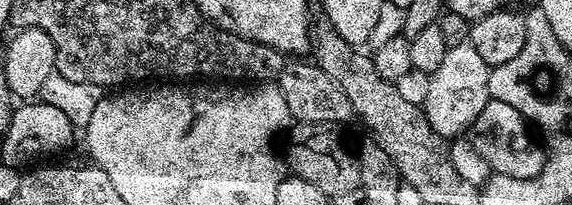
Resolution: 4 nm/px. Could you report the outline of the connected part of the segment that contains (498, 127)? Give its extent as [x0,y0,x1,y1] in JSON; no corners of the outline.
[467,99,546,178]

